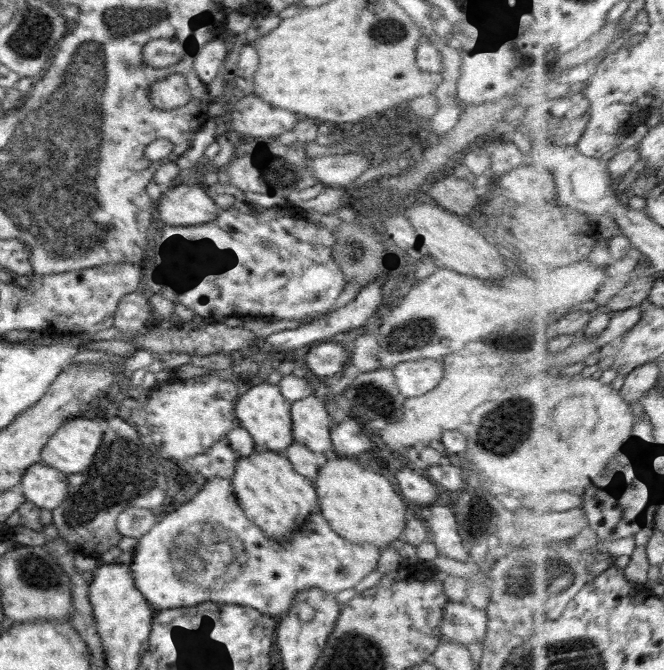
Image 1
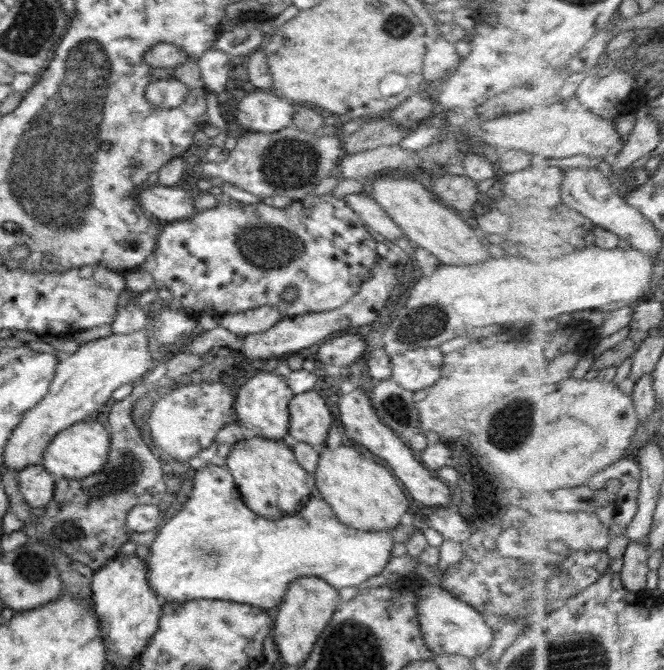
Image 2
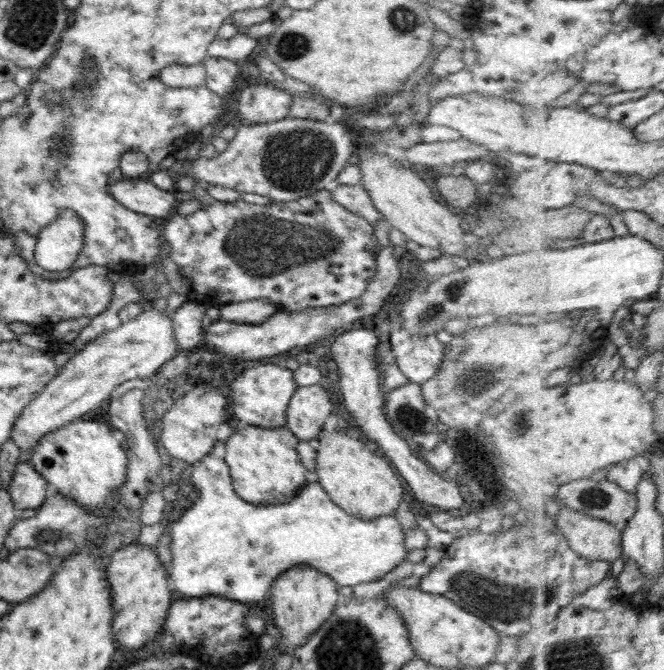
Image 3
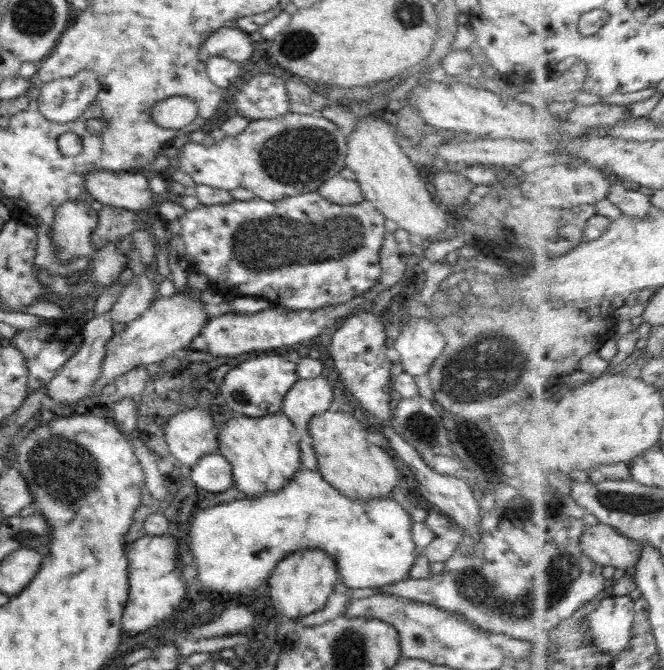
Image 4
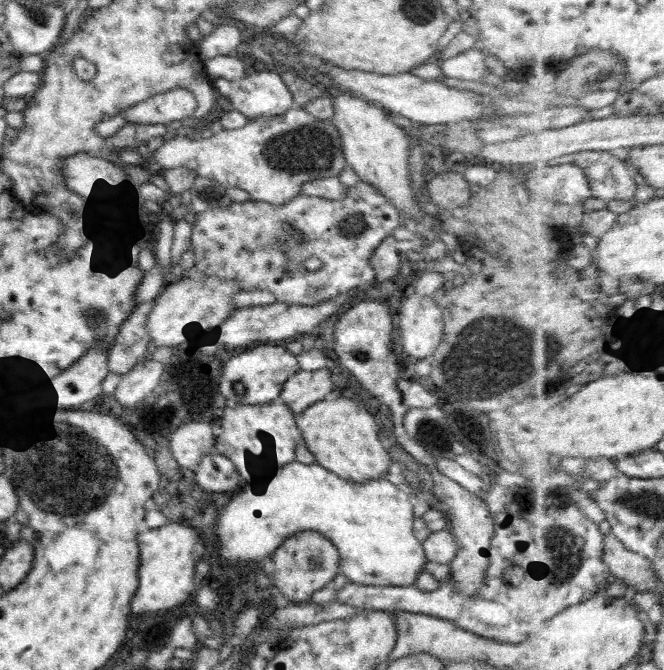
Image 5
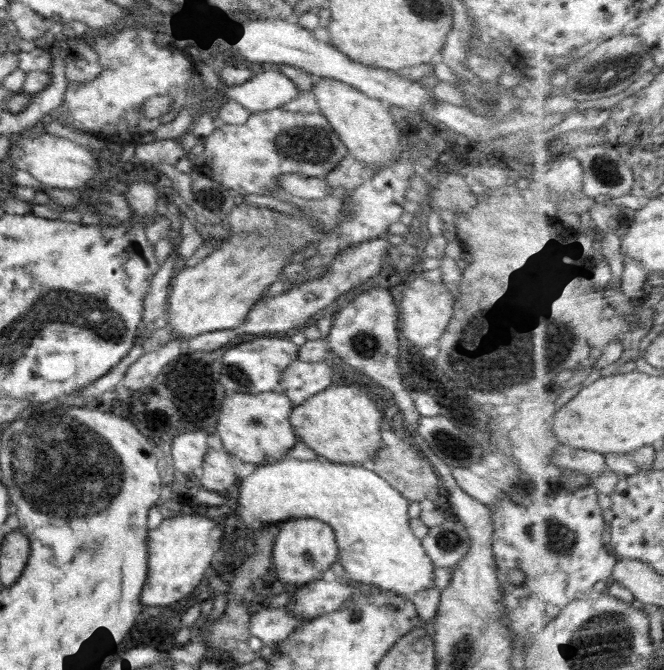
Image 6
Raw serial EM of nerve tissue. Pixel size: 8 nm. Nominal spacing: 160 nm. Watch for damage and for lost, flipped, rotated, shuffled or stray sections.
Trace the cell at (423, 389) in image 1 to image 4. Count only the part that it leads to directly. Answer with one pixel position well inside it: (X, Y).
(420, 343)

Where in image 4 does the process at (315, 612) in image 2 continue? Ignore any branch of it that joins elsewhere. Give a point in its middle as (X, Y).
(301, 584)

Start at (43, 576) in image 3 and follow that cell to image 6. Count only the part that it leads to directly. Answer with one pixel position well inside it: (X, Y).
(13, 555)

